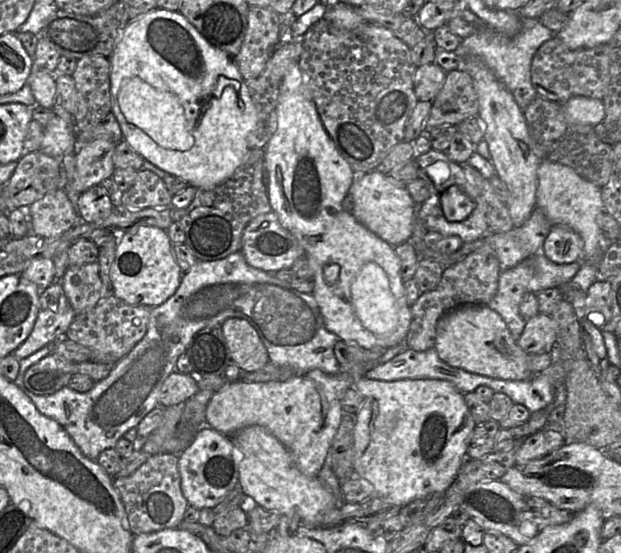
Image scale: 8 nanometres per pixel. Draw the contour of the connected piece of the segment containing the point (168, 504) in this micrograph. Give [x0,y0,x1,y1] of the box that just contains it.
[113,454,189,536]

